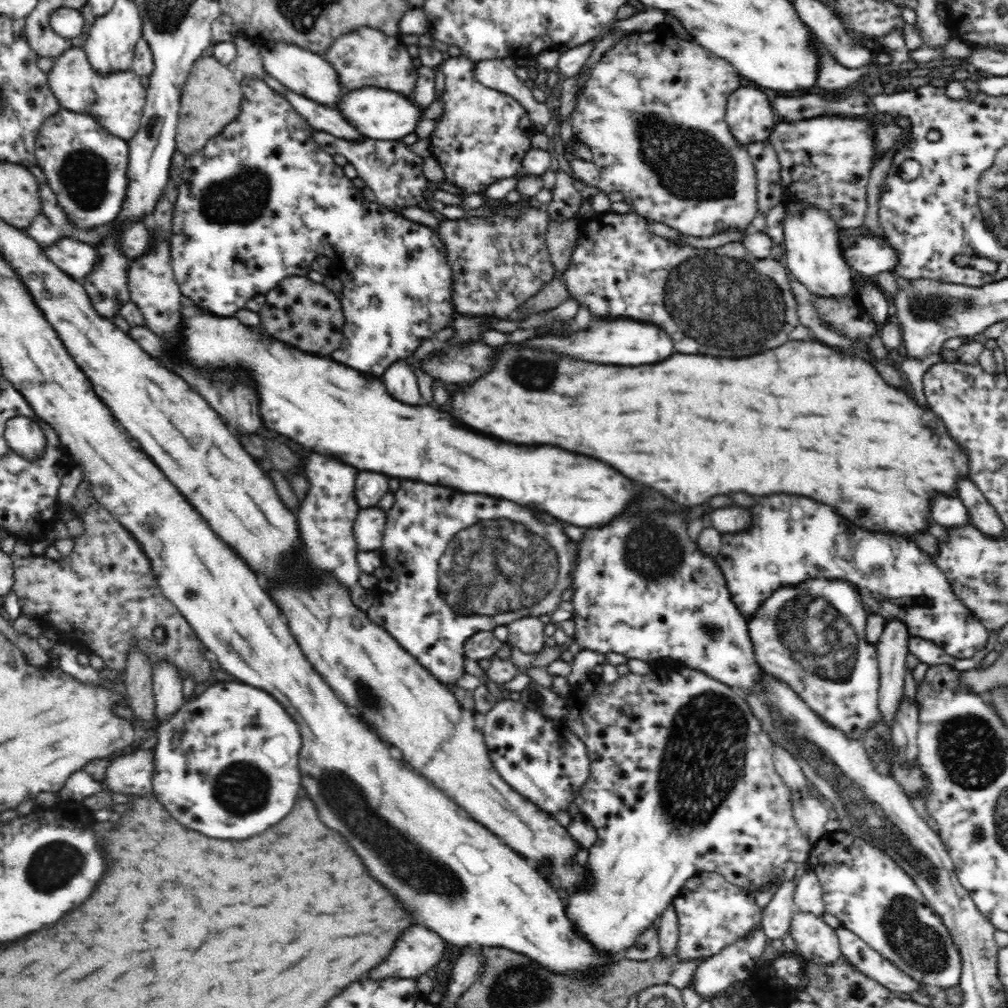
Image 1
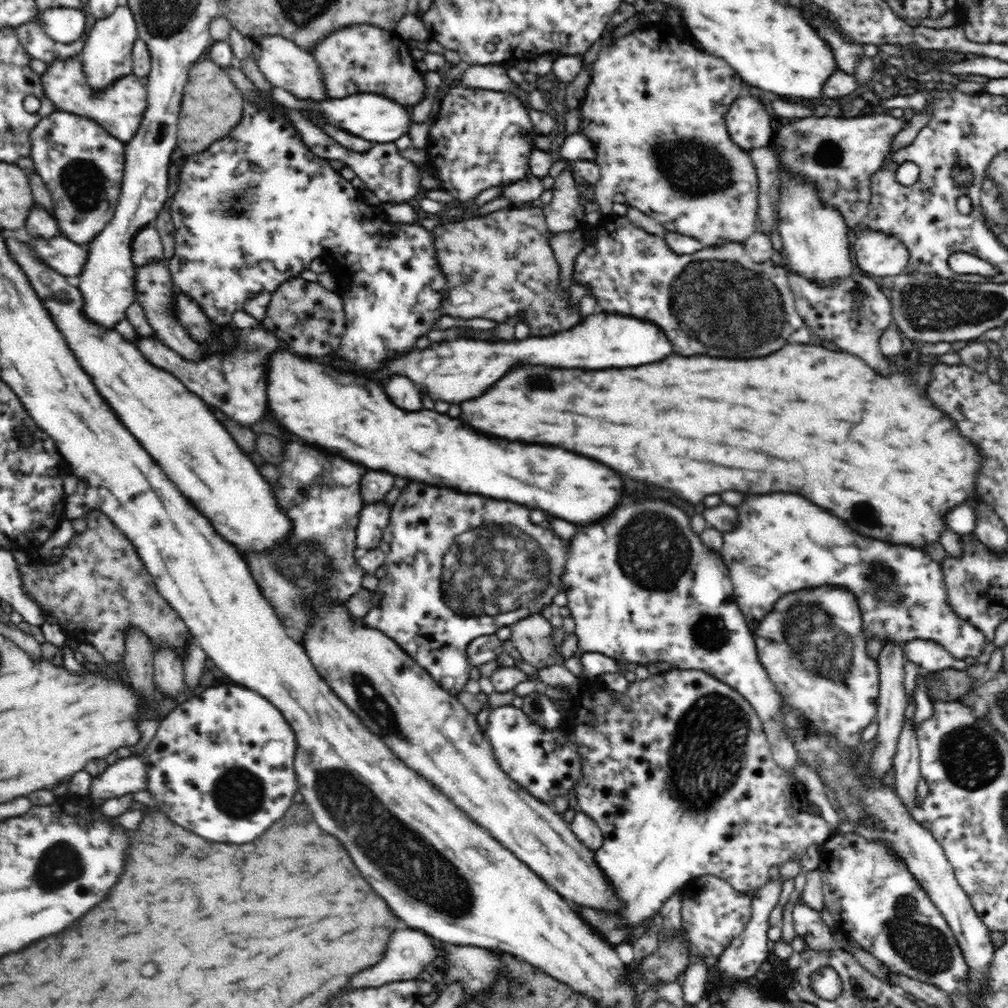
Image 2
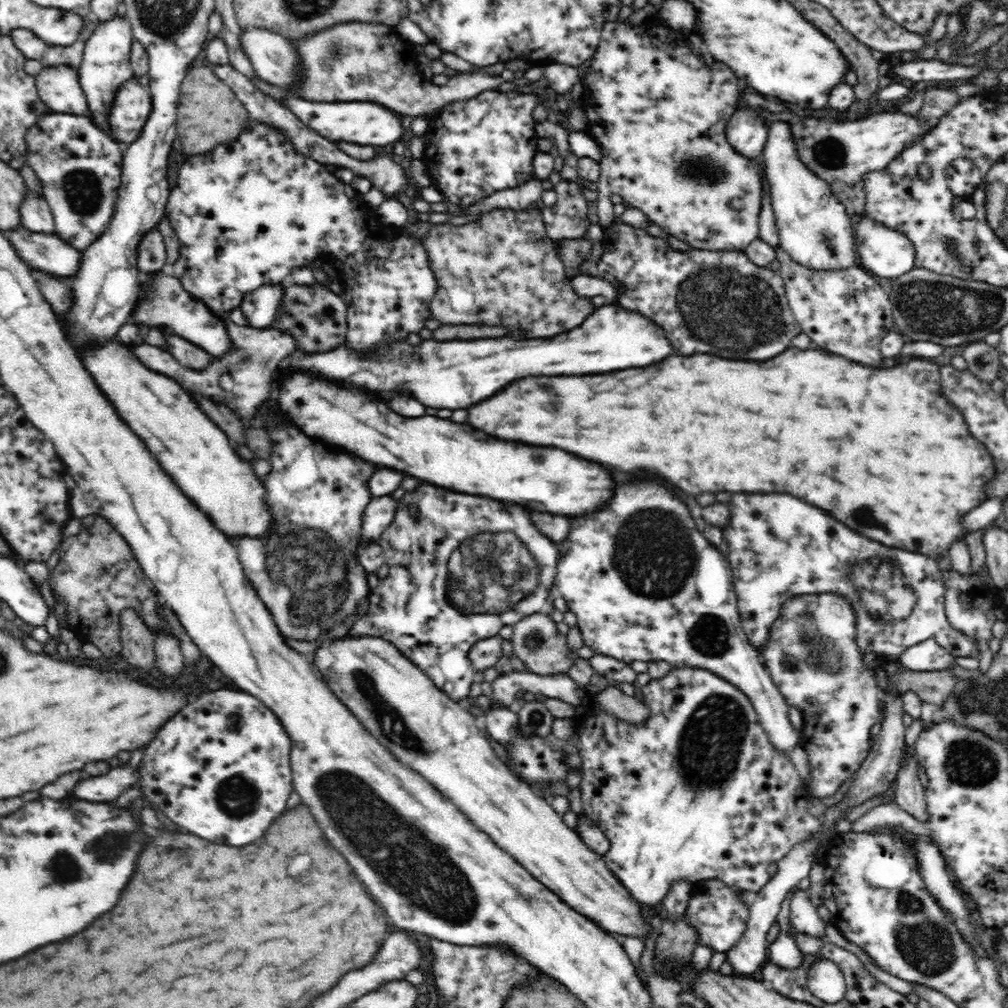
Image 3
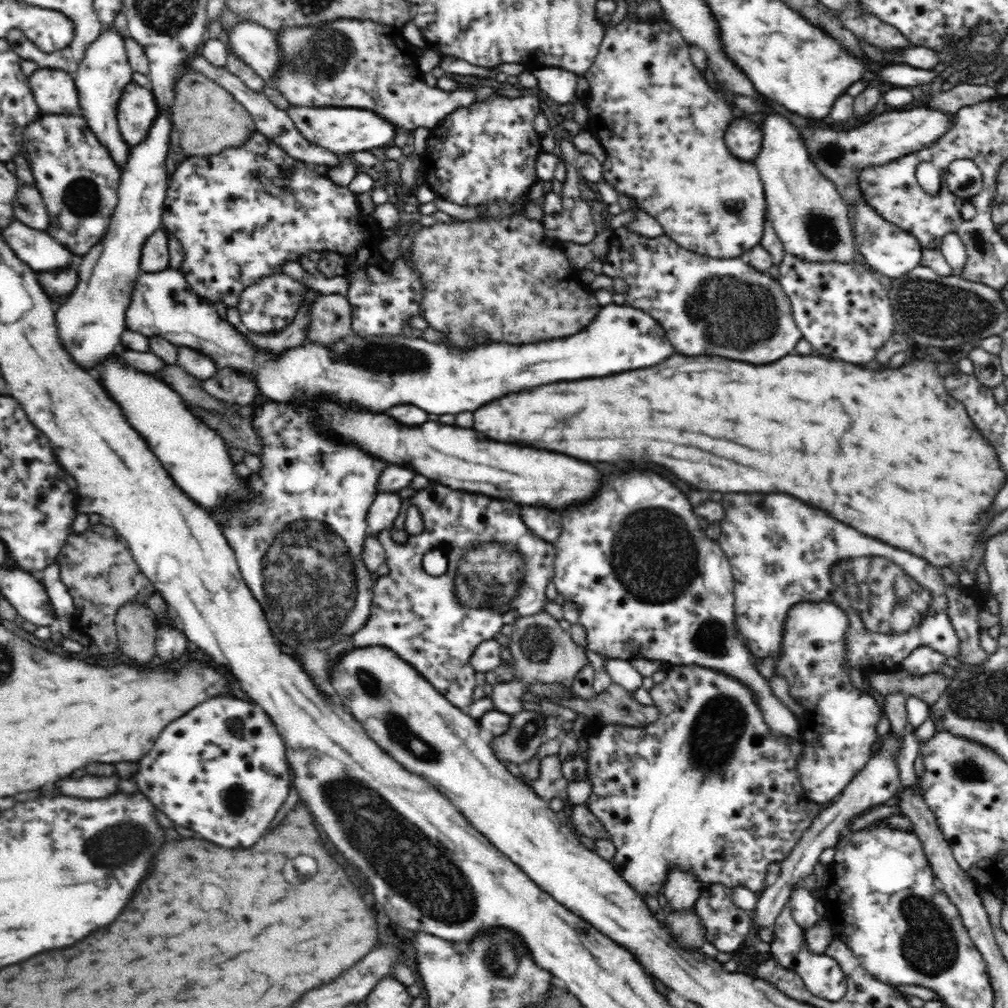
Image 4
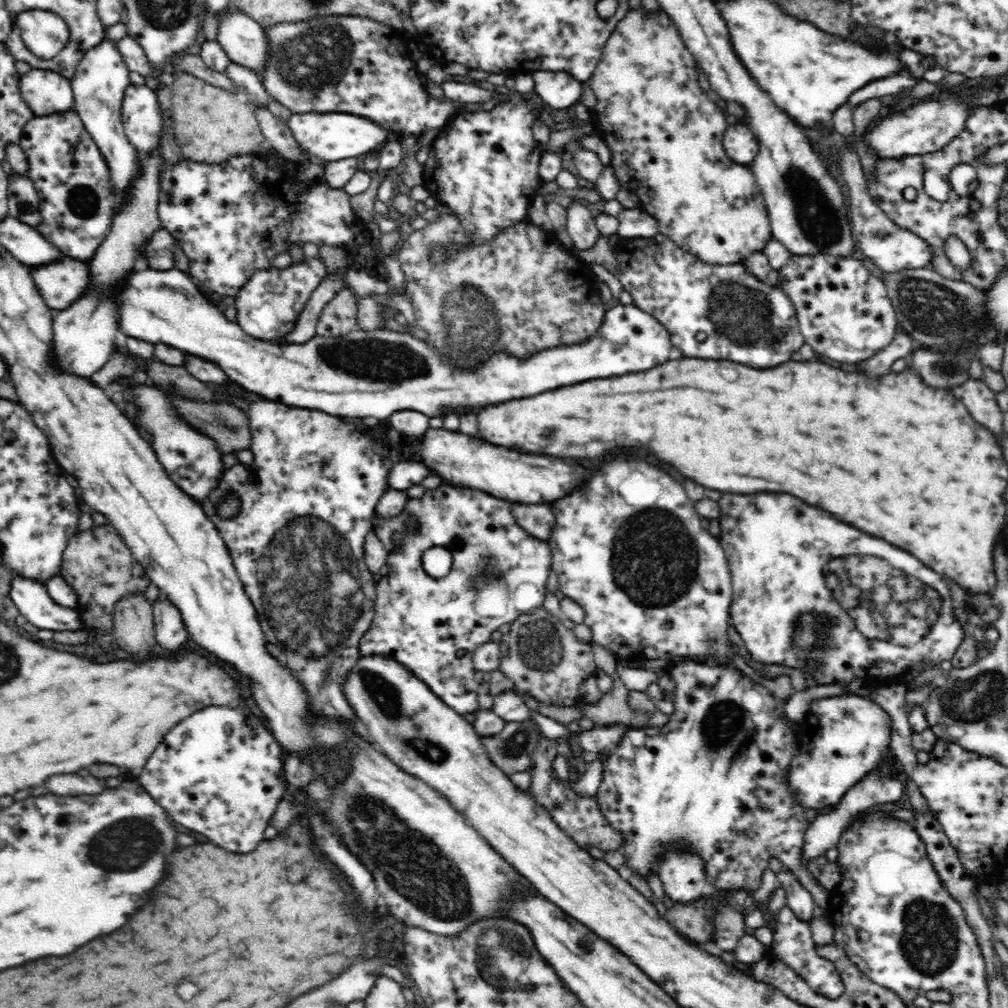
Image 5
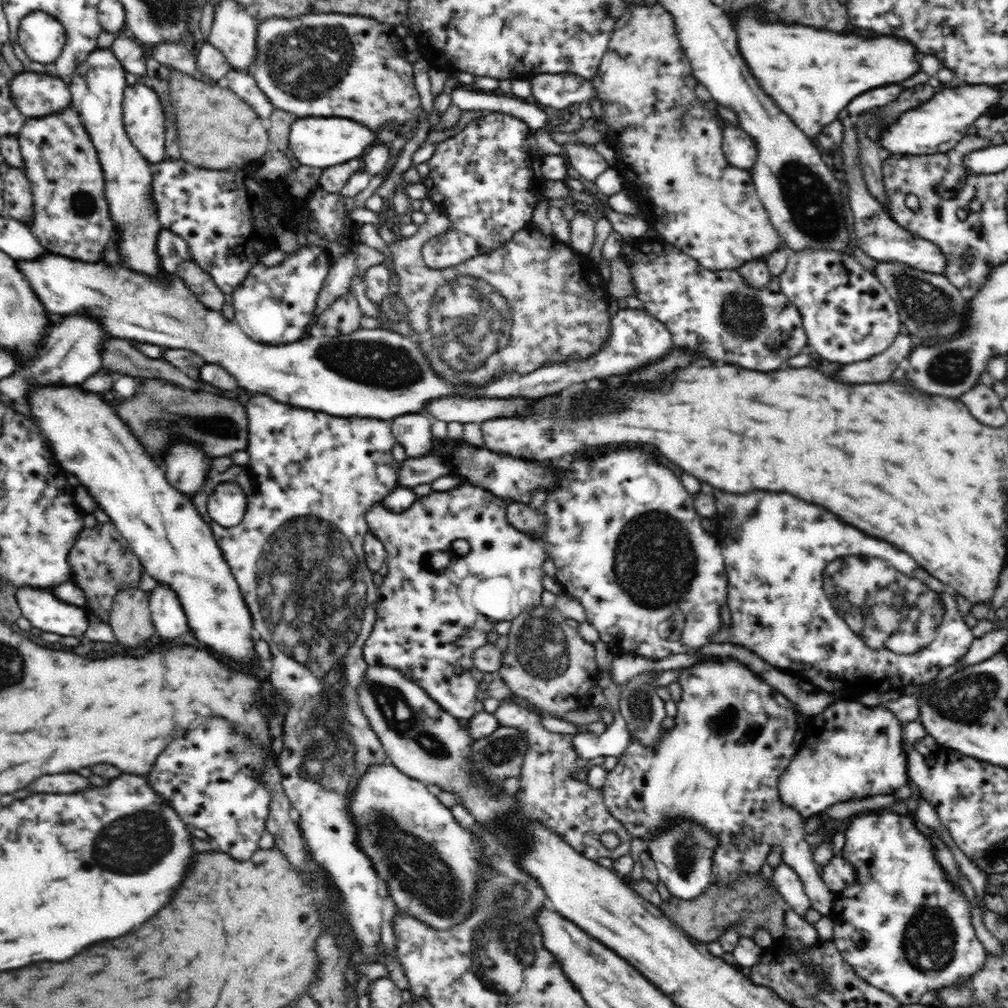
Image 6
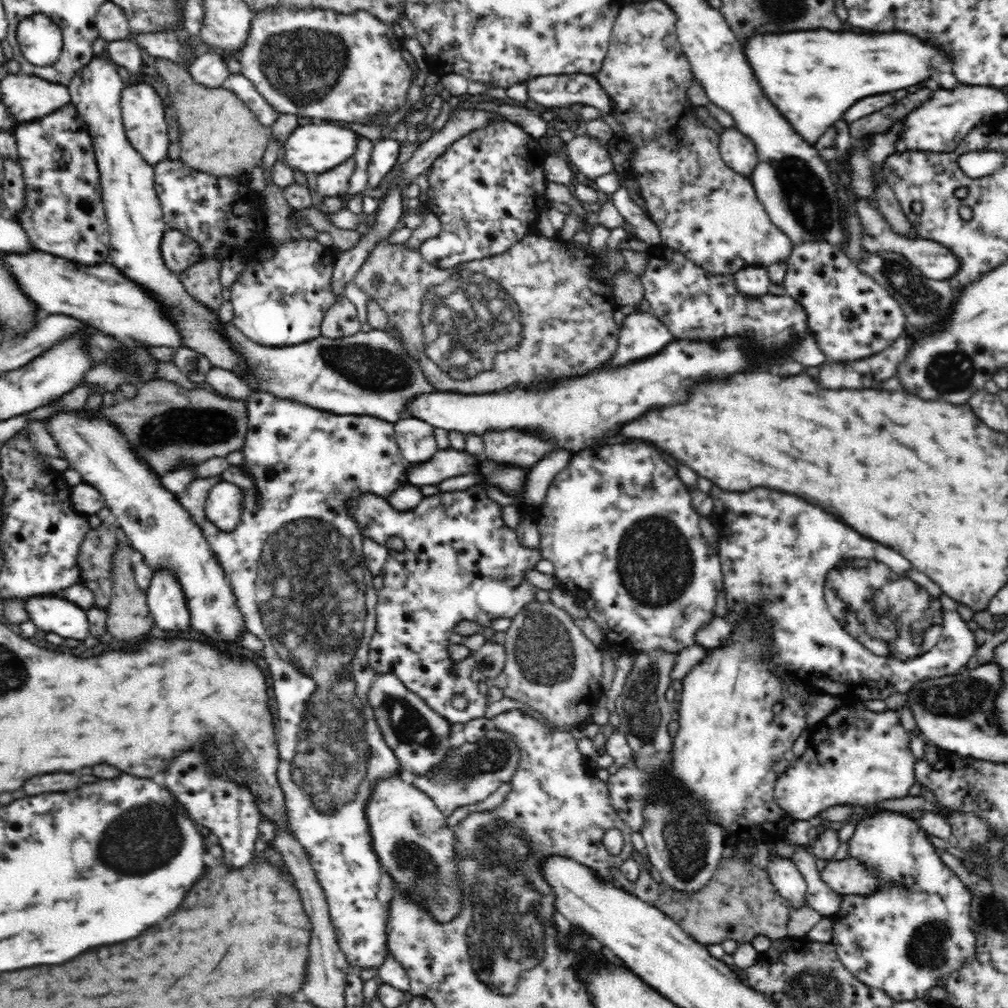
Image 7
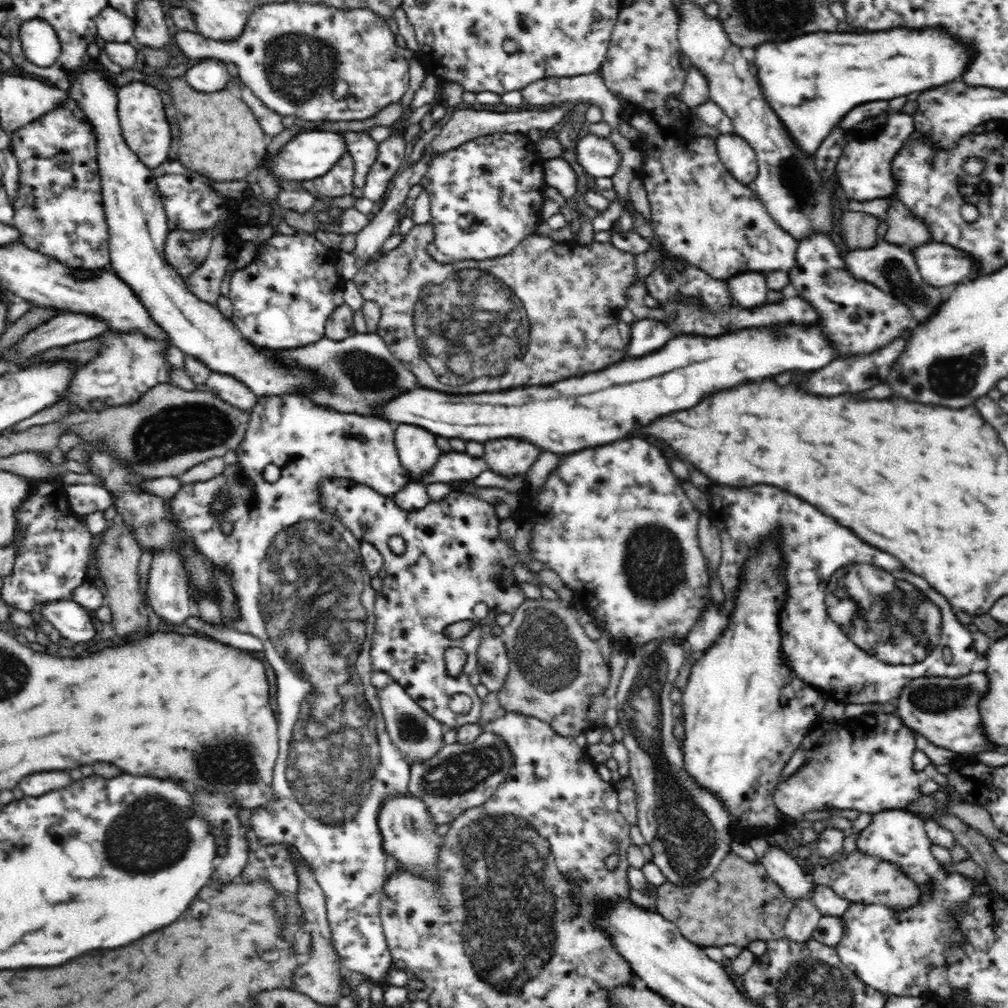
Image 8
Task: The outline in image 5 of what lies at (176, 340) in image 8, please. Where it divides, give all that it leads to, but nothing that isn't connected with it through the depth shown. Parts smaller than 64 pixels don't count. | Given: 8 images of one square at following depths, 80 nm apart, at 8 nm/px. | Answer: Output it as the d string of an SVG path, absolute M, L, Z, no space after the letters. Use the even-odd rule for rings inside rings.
M103 40L87 50L70 79L75 98L72 109L79 114L88 134L100 147L109 165L111 183L118 202L122 198L122 186L126 186L126 178L130 178L130 170L134 170L134 154L138 154L138 149L130 144L122 126L122 100L127 86L131 84L128 74L129 68L122 59L117 42Z

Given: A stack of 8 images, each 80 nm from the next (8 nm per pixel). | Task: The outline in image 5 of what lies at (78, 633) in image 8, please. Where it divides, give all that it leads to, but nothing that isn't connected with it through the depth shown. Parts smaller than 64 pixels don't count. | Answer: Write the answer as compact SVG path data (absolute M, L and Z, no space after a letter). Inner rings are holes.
M15 574L10 584L10 597L16 603L19 614L30 624L42 630L58 632L82 629L75 609L60 606L52 600L44 583Z

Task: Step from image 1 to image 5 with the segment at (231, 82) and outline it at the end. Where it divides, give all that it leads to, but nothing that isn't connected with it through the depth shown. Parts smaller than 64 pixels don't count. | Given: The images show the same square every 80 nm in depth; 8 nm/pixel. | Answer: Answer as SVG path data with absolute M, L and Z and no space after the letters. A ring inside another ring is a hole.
M181 71L177 72L169 88L171 90L171 112L176 118L175 134L180 148L182 148L184 159L200 158L200 162L202 162L206 158L204 162L210 164L210 162L223 161L230 155L252 152L256 143L264 142L262 129L259 128L250 103L242 100L240 95L218 88L202 78L196 78L192 74Z

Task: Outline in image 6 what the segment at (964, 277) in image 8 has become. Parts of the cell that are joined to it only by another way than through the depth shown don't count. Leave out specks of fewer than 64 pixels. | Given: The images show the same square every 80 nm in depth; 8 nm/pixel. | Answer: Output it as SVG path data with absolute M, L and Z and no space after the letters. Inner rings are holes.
M848 116L846 120L842 120L844 125L844 138L842 138L841 150L843 152L843 170L845 171L845 179L849 186L850 208L854 216L854 236L856 236L856 244L860 249L866 252L866 255L873 258L874 261L882 262L883 265L896 262L899 265L906 265L916 270L926 273L943 275L944 267L947 266L946 257L942 256L942 251L938 249L938 245L927 241L926 239L914 236L908 230L902 228L882 205L876 201L866 184L860 164L860 149L858 149L858 139L856 138L854 116Z

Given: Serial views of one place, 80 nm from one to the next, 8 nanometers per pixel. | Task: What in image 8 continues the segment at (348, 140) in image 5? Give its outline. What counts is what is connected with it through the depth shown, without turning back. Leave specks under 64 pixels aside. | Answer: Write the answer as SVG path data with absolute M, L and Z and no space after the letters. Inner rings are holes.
M304 131L288 141L279 150L276 158L271 158L269 172L276 181L289 180L301 183L303 180L313 180L326 174L346 153L347 146L340 132Z

